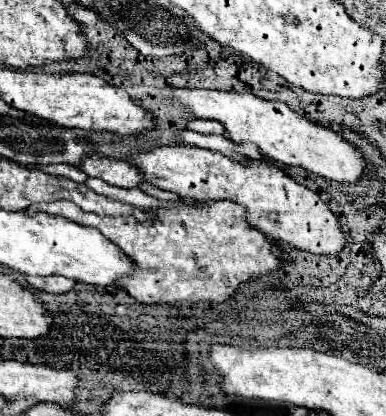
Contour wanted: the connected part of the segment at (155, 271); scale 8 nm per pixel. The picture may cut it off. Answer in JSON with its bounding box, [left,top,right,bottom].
[23,202,279,304]

